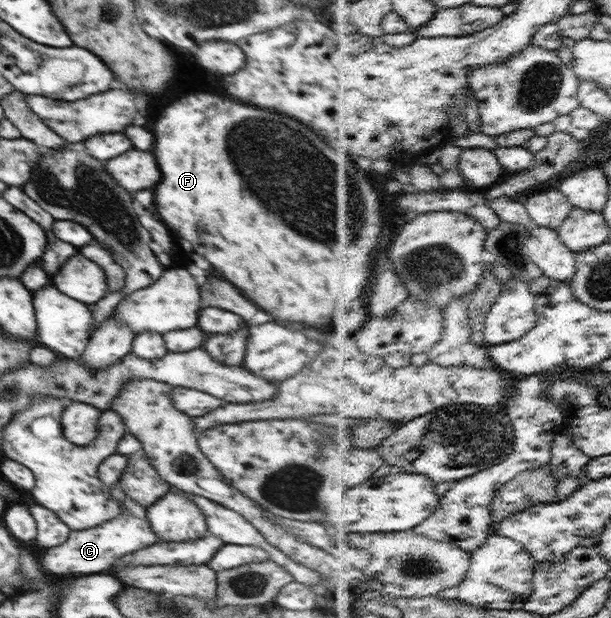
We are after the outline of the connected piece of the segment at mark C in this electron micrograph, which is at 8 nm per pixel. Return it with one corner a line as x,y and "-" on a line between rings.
125,499
121,502
123,509
115,518
102,523
92,529
82,529
82,531
72,531
64,544
57,545
54,549
46,549
42,555
40,565
48,571
48,575
70,575
70,573
100,573
106,567
120,561
120,557
134,553
136,549
144,549
160,542
160,538
152,532
150,522
147,518
147,508
140,505
133,499

